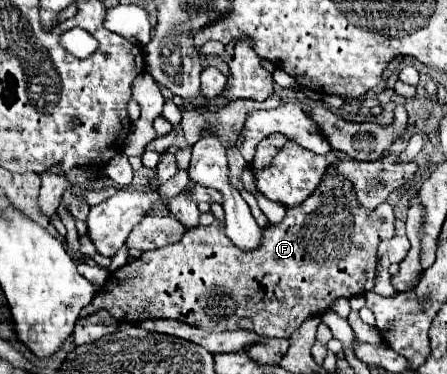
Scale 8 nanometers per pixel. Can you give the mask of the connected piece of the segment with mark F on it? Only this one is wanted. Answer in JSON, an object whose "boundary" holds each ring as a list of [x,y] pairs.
{"boundary":[[[334,165],[326,171],[322,183],[310,195],[310,201],[288,209],[280,223],[268,223],[262,227],[262,243],[254,251],[234,247],[224,233],[224,223],[218,219],[208,227],[198,225],[186,231],[178,243],[146,251],[138,259],[126,263],[122,269],[110,273],[106,285],[98,289],[90,307],[82,309],[80,317],[86,317],[98,309],[108,309],[116,319],[130,323],[136,323],[138,319],[162,317],[178,319],[208,331],[250,329],[258,335],[288,339],[302,321],[326,313],[336,299],[364,295],[374,287],[378,263],[376,249],[382,239],[394,237],[394,221],[396,217],[390,203],[382,203],[374,211],[366,211],[366,207],[358,203],[350,179],[342,179]]]}

